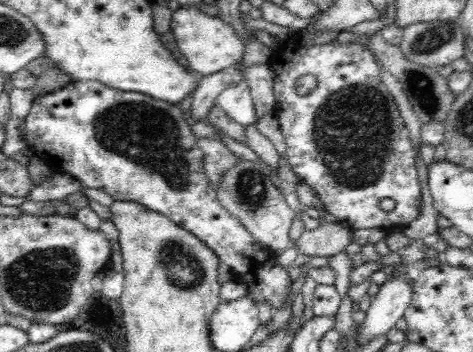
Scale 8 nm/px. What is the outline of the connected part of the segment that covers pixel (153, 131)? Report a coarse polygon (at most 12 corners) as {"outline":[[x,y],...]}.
{"outline":[[95,81],[35,98],[30,154],[205,243],[248,297],[292,294],[219,203],[187,109]]}

